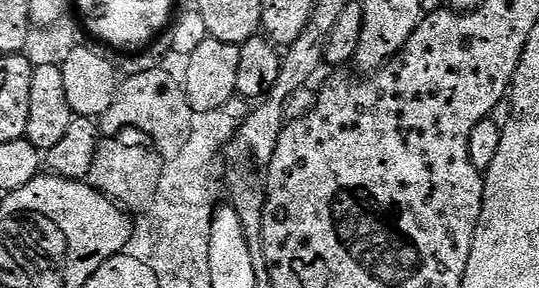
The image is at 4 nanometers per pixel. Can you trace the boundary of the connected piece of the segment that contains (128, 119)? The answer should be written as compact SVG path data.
M142 70L119 85L112 108L101 114L97 124L102 138L111 138L122 130L139 130L149 134L163 159L175 160L188 144L193 114L194 110L188 104L186 91L179 79L177 82L166 70Z

